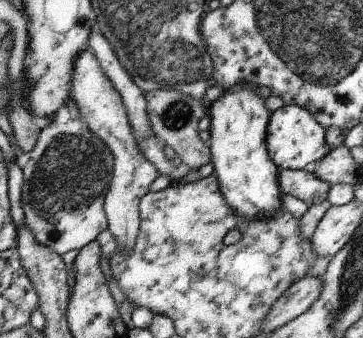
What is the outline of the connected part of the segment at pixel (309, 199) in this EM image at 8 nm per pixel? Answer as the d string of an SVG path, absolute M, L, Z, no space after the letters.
M279 169L277 172L279 190L291 194L307 204L321 204L327 200L330 184L319 180L309 169L293 170Z

